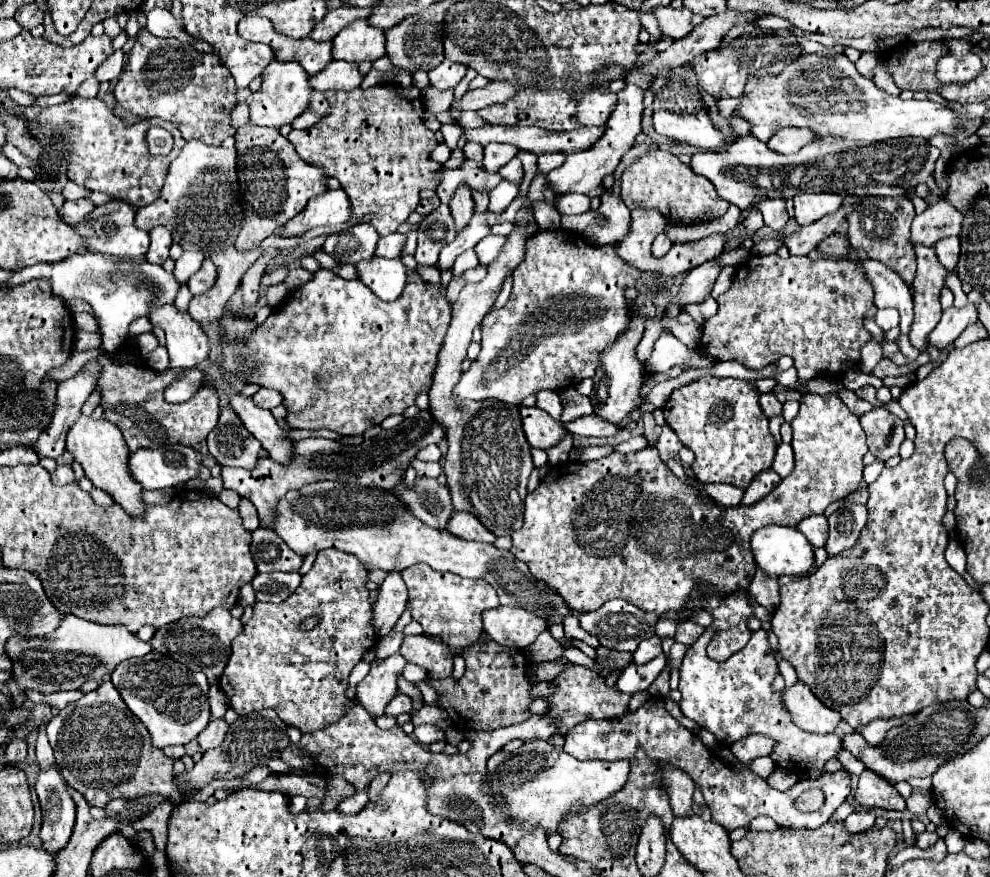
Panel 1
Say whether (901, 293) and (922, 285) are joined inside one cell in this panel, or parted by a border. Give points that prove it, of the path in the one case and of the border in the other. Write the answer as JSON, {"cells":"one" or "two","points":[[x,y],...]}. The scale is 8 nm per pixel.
{"cells":"two","points":[[908,335],[911,324],[914,320],[914,300],[910,285]]}

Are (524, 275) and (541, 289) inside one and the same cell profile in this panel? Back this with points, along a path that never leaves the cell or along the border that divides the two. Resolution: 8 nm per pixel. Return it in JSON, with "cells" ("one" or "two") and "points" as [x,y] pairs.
{"cells":"one","points":[[533,285]]}

